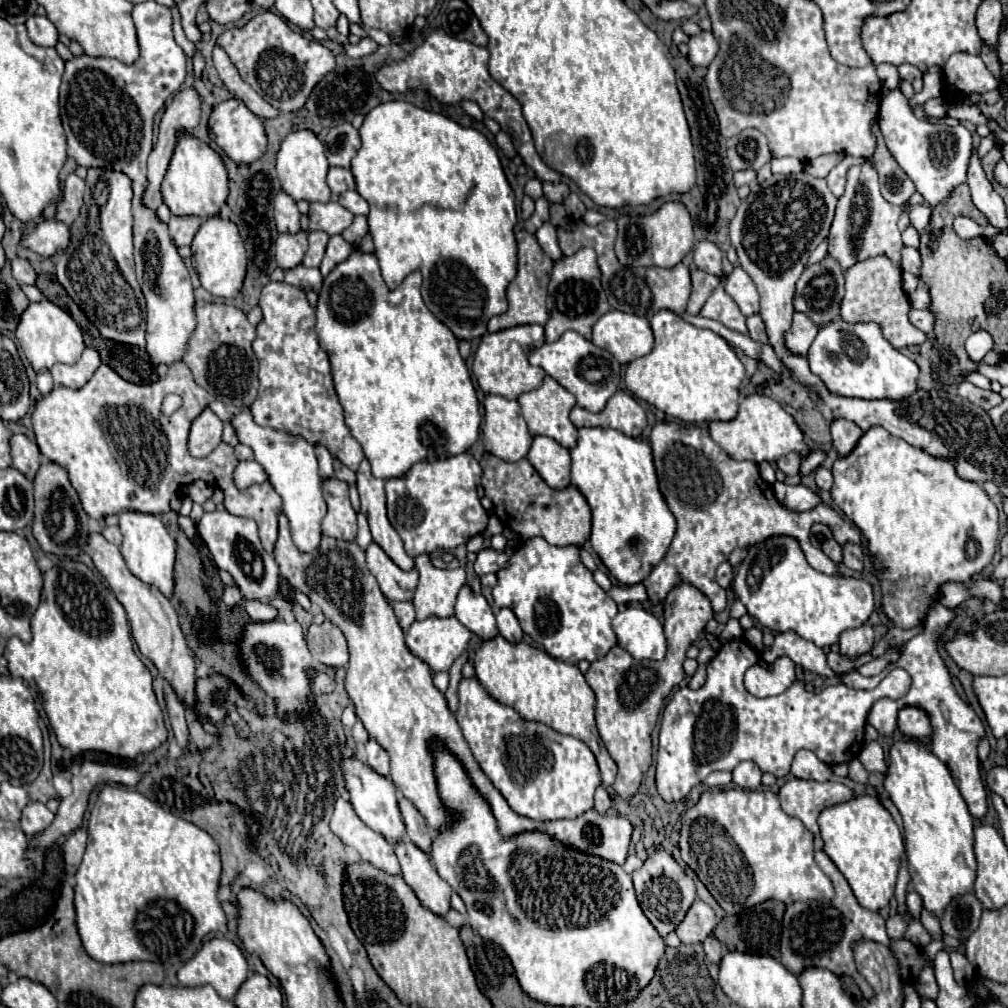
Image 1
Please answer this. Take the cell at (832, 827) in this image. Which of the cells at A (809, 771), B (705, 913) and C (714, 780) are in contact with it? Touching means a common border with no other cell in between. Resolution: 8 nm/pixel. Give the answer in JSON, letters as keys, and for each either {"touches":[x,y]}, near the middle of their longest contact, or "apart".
{"A":"apart","B":"apart","C":"apart"}

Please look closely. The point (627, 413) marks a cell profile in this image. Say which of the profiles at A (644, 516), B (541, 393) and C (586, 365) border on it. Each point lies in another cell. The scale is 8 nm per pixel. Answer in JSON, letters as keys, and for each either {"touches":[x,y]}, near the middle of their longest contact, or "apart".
{"A":{"touches":[611,428]},"B":{"touches":[571,419]},"C":{"touches":[602,408]}}

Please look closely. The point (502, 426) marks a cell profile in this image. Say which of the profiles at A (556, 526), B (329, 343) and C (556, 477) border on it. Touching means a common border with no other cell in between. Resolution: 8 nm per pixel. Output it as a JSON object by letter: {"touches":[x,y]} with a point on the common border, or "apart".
{"A":{"touches":[502,458]},"B":{"touches":[480,427]},"C":{"touches":[529,447]}}

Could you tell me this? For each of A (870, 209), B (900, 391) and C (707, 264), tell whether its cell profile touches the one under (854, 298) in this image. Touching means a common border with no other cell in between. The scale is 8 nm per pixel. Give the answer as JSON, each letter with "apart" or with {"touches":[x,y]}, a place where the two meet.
{"A":{"touches":[873,257]},"B":{"touches":[878,325]},"C":"apart"}

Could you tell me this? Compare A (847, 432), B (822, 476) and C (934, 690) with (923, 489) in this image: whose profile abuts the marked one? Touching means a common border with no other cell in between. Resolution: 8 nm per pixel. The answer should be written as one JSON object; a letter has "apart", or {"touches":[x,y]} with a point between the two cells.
{"A":{"touches":[852,448]},"B":{"touches":[833,477]},"C":{"touches":[926,611]}}

